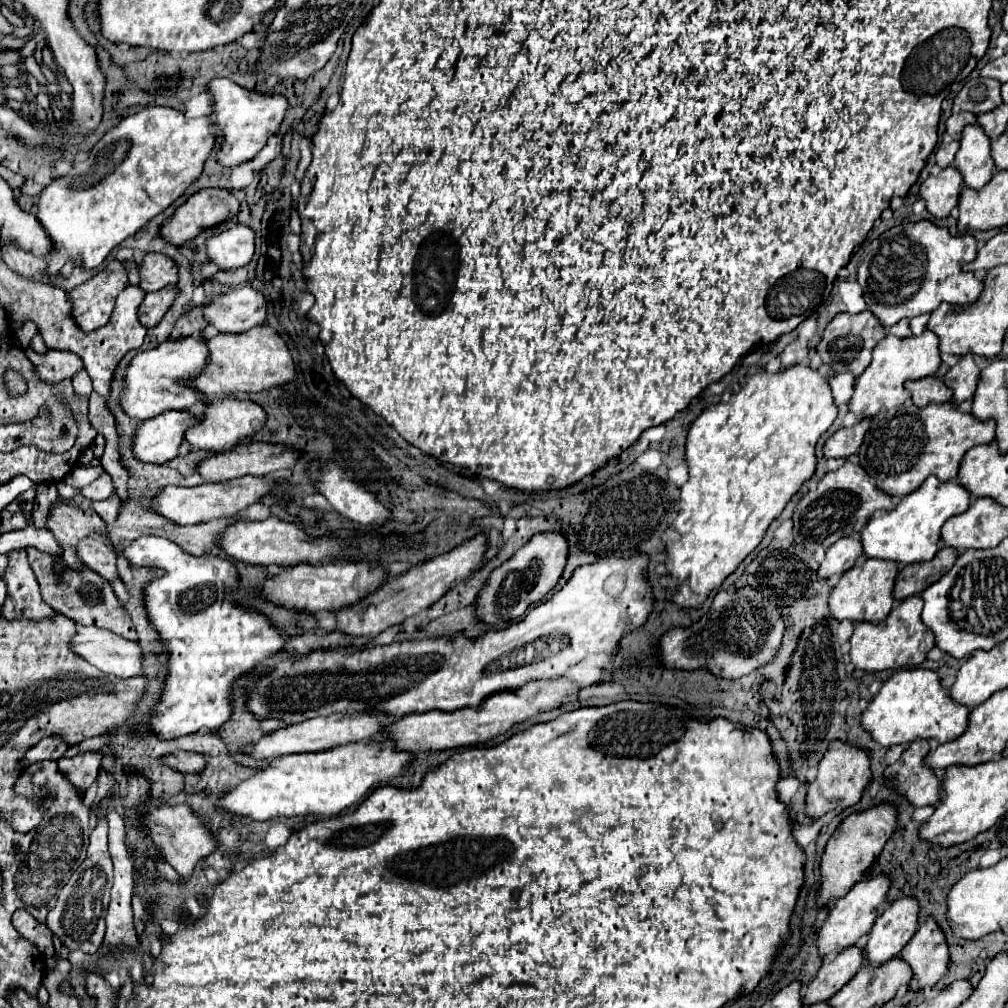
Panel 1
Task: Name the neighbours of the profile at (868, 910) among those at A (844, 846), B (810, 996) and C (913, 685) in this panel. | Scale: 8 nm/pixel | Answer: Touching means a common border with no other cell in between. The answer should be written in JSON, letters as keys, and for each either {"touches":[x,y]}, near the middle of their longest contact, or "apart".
{"A":{"touches":[852,886]},"B":{"touches":[842,949]},"C":"apart"}

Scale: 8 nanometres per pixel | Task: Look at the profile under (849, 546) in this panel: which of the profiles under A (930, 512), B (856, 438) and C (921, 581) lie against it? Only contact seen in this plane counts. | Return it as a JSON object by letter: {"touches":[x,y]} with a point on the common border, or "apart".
{"A":{"touches":[861,544]},"B":"apart","C":"apart"}

